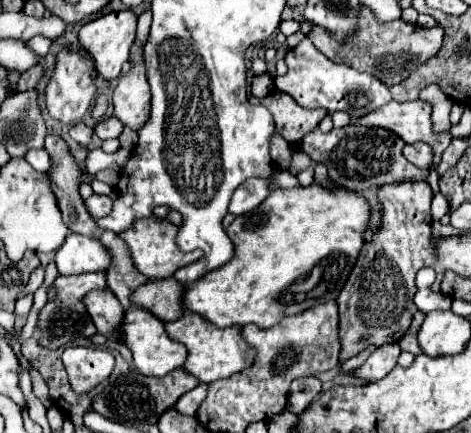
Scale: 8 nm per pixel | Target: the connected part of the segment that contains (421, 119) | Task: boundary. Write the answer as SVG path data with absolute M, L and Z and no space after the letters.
M420 99L406 101L406 103L390 101L388 105L360 117L358 123L368 127L390 129L406 143L414 143L414 141L428 143L434 149L434 165L438 165L440 155L452 141L452 135L450 131L434 133L430 115L432 115L430 103L420 103Z

